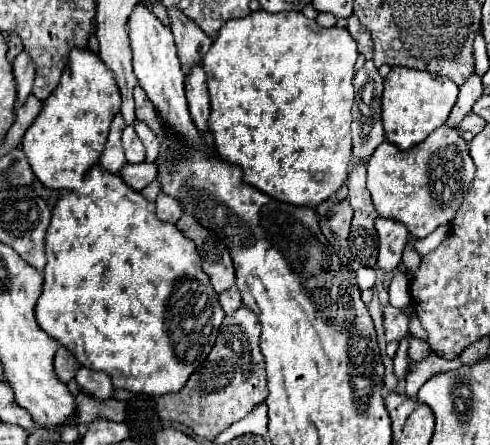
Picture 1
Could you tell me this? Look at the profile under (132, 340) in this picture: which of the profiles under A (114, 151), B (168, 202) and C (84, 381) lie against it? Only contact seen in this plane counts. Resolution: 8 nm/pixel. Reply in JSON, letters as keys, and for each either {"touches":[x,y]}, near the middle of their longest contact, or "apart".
{"A":{"touches":[107,170]},"B":{"touches":[159,218]},"C":{"touches":[101,371]}}

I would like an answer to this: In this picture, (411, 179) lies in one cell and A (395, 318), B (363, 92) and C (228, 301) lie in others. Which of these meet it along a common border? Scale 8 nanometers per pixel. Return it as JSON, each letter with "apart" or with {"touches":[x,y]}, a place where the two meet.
{"A":"apart","B":{"touches":[375,150]},"C":"apart"}

